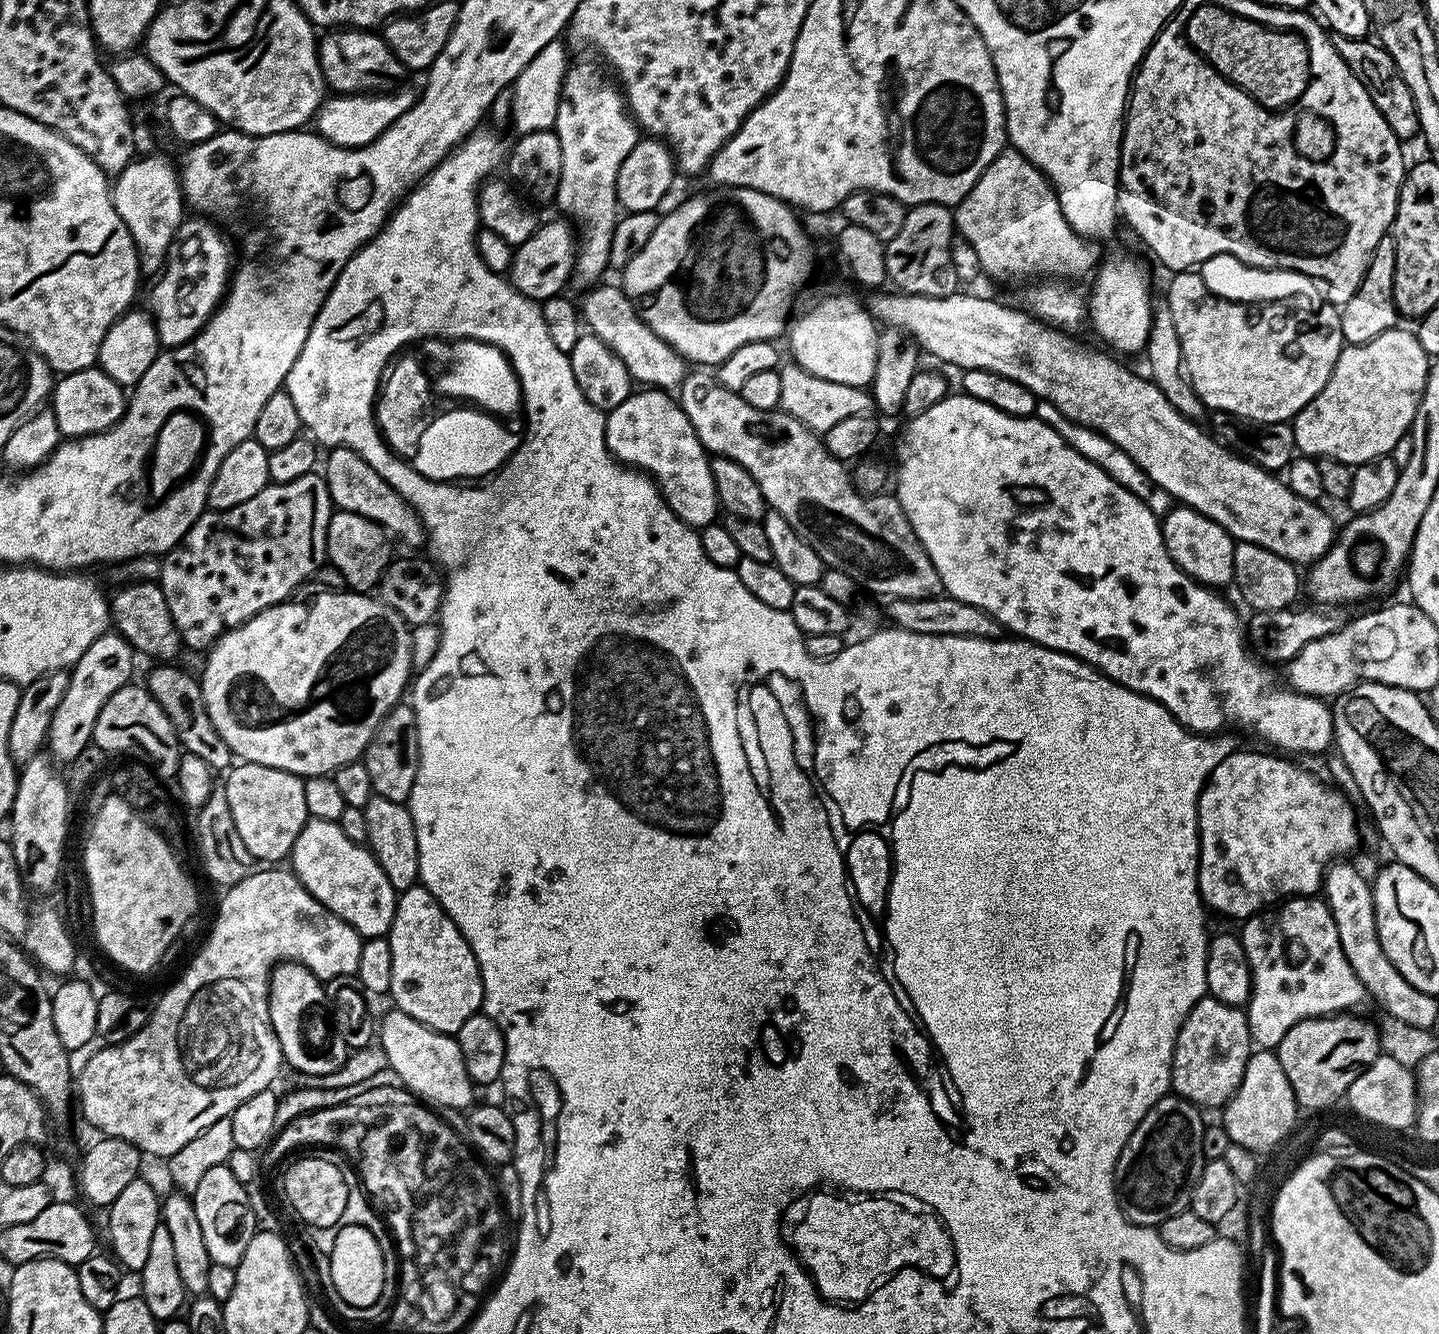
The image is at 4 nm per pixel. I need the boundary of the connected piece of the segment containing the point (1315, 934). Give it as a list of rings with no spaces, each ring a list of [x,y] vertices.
[[[1293,896],[1283,902],[1277,903],[1275,906],[1269,907],[1265,911],[1257,912],[1255,916],[1249,916],[1247,920],[1243,921],[1241,928],[1244,929],[1239,929],[1238,935],[1244,947],[1244,956],[1248,960],[1248,969],[1252,971],[1252,993],[1248,999],[1246,1011],[1250,1034],[1252,1035],[1252,1043],[1257,1049],[1275,1050],[1282,1042],[1282,1038],[1286,1038],[1286,1030],[1298,1026],[1298,1022],[1309,1020],[1315,1016],[1348,1014],[1356,1010],[1356,1007],[1363,1000],[1366,1000],[1366,993],[1362,982],[1358,982],[1358,974],[1354,974],[1354,970],[1350,970],[1350,962],[1346,962],[1346,954],[1342,954],[1342,942],[1338,942],[1338,926],[1334,926],[1334,918],[1328,909],[1327,900],[1317,898],[1316,896]]]

